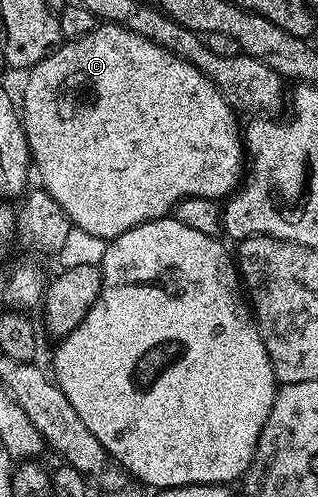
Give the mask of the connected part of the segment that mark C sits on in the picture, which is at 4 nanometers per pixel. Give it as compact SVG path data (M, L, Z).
M110 23L96 24L95 30L84 37L76 37L60 44L41 63L37 63L26 74L27 86L23 89L21 101L21 120L23 132L27 134L27 148L31 151L34 168L39 168L42 188L47 190L65 211L72 226L91 237L114 239L133 227L147 221L166 218L179 202L186 197L226 198L235 192L245 169L245 141L241 136L241 121L235 118L231 110L232 102L224 97L223 92L208 79L204 73L189 62L181 60L175 53L170 53L156 41L135 33L123 25Z

